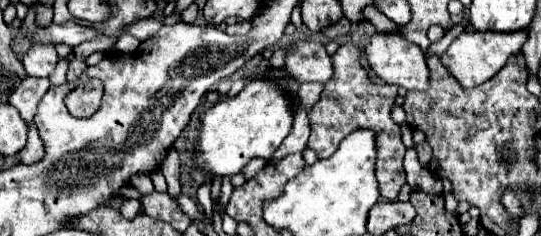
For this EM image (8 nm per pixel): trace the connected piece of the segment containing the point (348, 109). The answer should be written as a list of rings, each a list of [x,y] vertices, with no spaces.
[[[343,44],[333,54],[333,78],[325,84],[321,100],[311,110],[311,136],[309,148],[317,152],[319,158],[331,156],[339,142],[355,128],[371,128],[377,134],[377,180],[379,190],[385,200],[397,200],[401,186],[407,182],[403,168],[405,146],[401,140],[401,130],[391,118],[391,108],[395,106],[397,86],[371,82],[367,68],[361,64],[361,50],[355,44]]]

